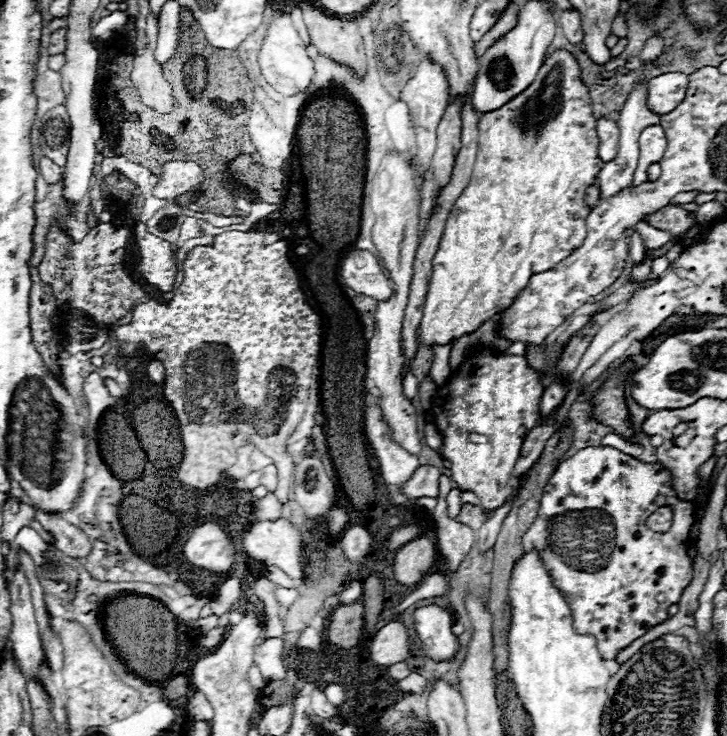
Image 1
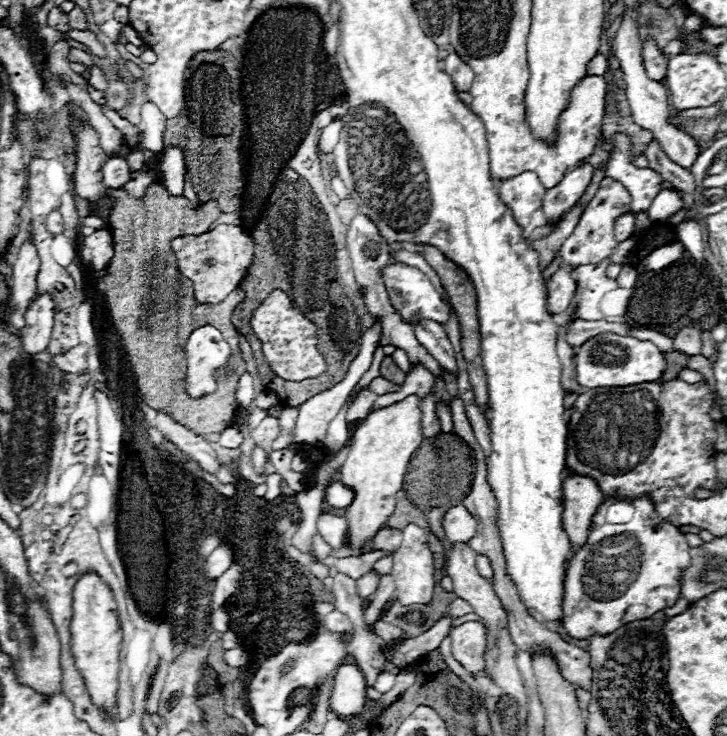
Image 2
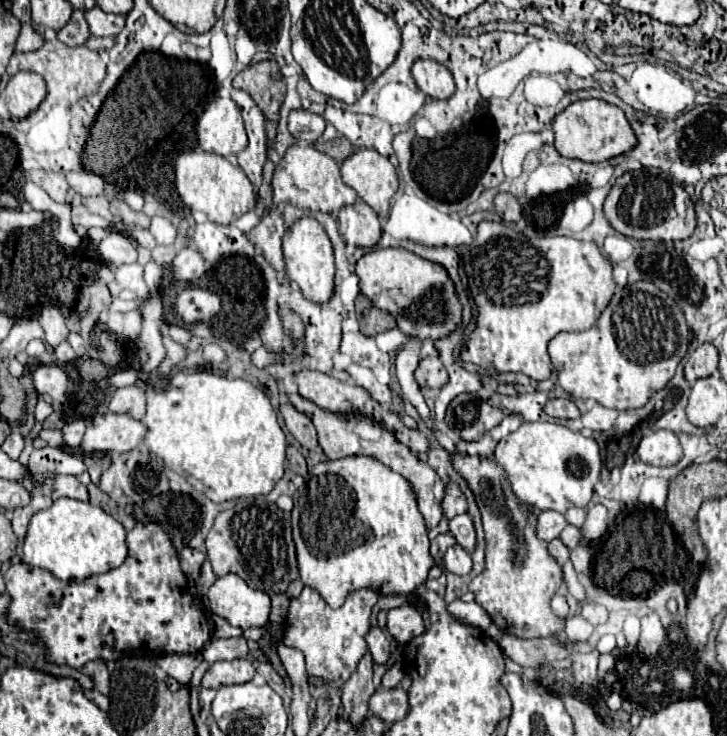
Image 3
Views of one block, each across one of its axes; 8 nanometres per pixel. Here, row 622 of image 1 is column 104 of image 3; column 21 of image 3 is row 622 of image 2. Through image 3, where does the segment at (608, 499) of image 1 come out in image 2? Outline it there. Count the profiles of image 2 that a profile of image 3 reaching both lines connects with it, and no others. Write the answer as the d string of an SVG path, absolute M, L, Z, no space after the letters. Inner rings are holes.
M616 498L606 499L590 526L586 546L572 558L562 602L562 626L572 638L610 634L626 622L644 620L674 606L680 596L680 570L690 564L688 542L676 526L656 516L650 498L632 501L634 518L628 522L606 522L608 508Z

